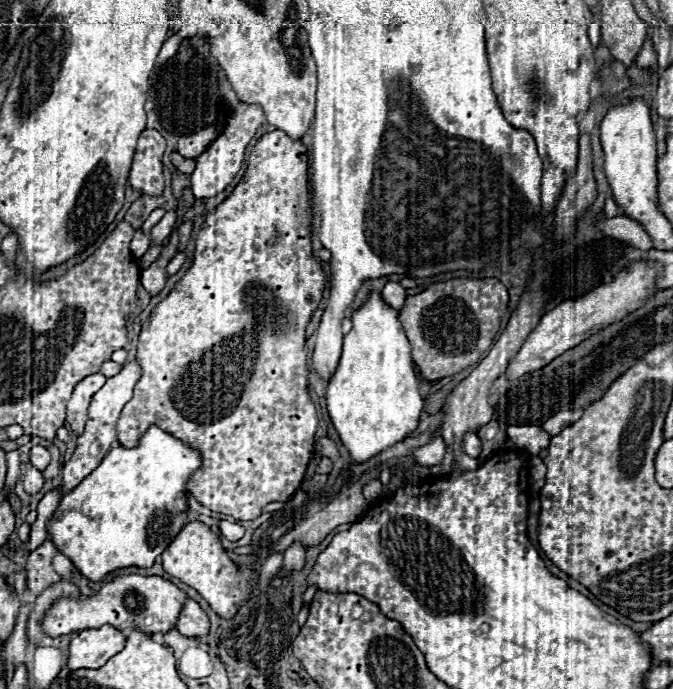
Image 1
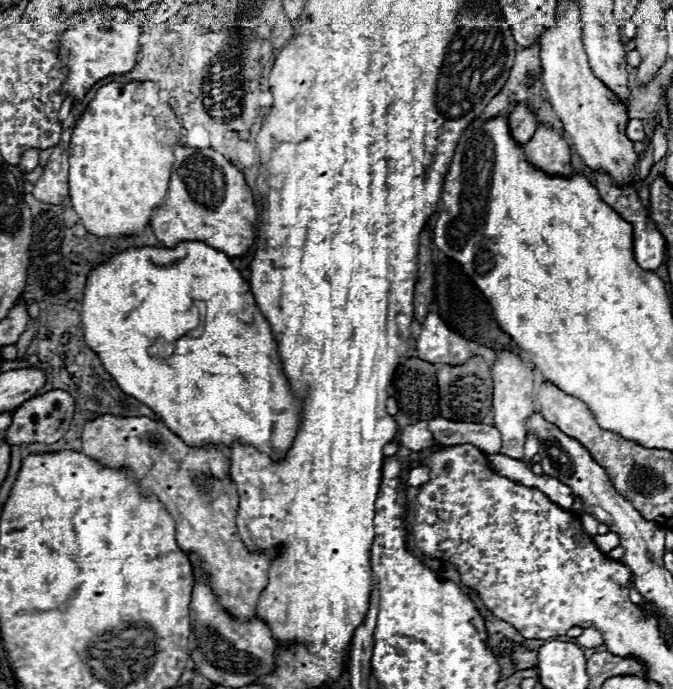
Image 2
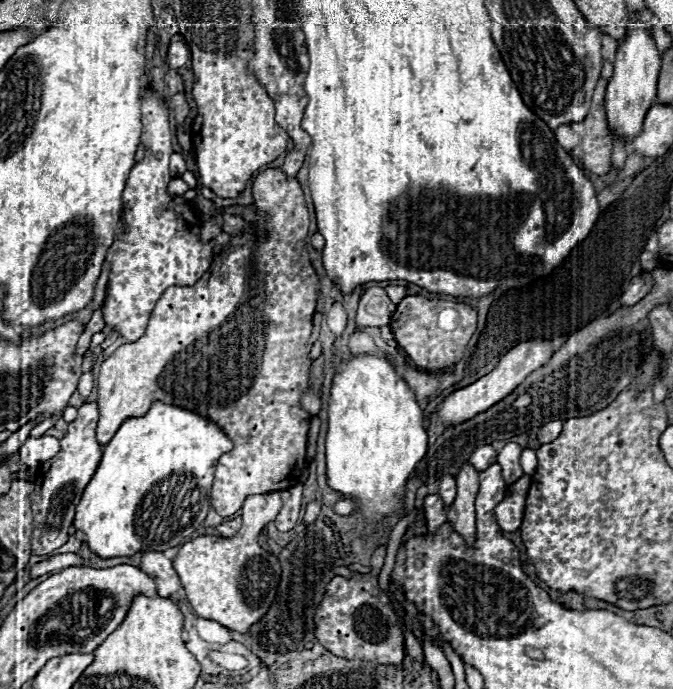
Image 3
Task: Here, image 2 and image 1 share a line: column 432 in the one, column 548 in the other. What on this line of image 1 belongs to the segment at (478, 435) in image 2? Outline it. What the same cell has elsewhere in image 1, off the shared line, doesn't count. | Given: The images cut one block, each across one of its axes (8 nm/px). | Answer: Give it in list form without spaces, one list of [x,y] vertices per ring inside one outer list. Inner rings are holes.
[[[584,408],[558,412],[558,414],[554,414],[552,418],[548,418],[548,420],[542,424],[542,430],[548,432],[550,436],[556,436],[556,434],[560,434],[564,428],[568,428],[570,424],[574,424],[582,414],[584,414]]]

